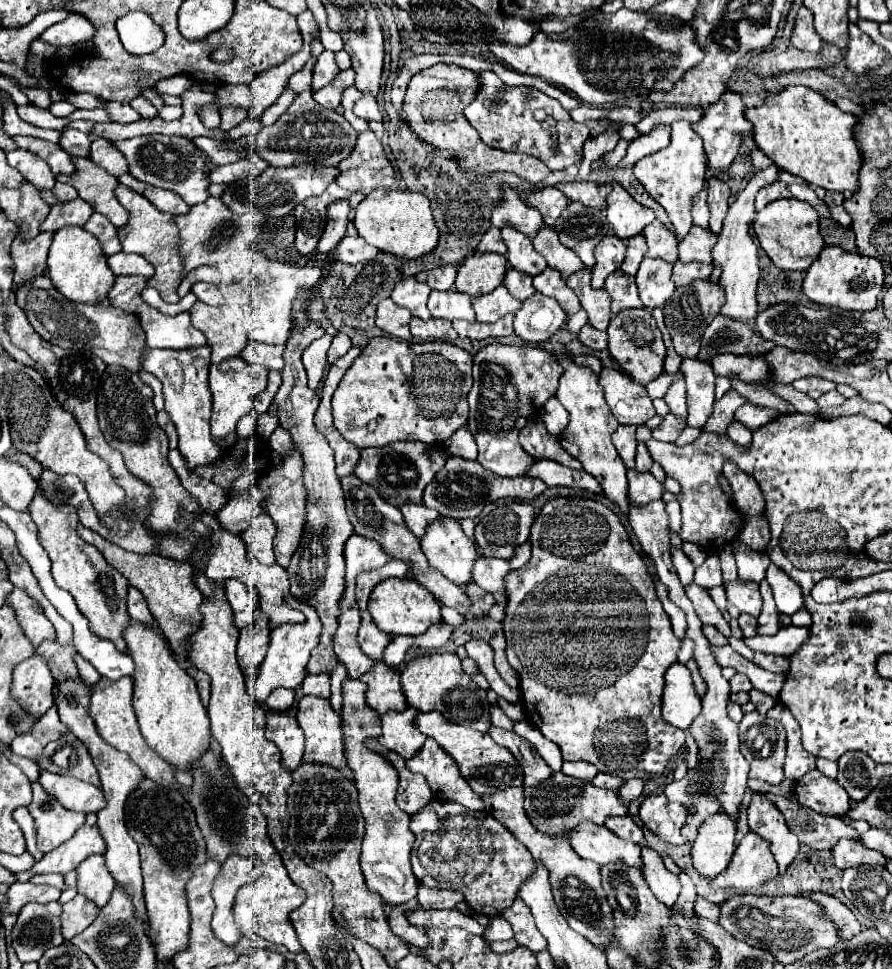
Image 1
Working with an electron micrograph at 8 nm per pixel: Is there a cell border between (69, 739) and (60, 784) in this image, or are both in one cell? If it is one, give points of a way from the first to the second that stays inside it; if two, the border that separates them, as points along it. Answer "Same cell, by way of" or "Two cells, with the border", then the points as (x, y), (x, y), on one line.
Two cells, with the border (40, 770), (63, 775), (67, 774), (100, 787)

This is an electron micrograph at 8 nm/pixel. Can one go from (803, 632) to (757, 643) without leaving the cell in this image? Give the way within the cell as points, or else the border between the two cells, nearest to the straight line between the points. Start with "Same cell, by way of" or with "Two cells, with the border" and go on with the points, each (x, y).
Same cell, by way of (780, 641)

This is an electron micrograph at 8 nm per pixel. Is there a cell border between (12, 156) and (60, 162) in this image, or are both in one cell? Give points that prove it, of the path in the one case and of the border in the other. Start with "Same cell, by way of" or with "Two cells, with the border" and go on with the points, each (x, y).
Two cells, with the border (17, 148), (26, 149), (44, 159), (54, 173), (54, 176), (58, 178)

